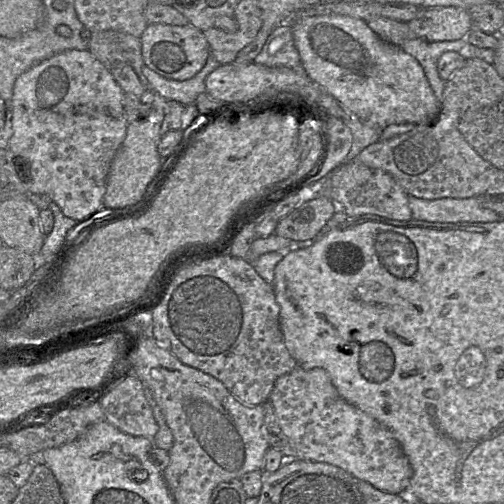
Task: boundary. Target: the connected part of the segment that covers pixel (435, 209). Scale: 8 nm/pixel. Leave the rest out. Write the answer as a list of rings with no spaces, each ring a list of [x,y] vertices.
[[[409,195],[412,219],[431,223],[487,223],[501,220],[493,210],[485,208],[477,197],[425,200]]]

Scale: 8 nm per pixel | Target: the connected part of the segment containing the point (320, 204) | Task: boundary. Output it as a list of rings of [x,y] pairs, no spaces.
[[[320,197],[303,203],[277,222],[274,234],[292,241],[312,239],[335,214],[330,198]]]

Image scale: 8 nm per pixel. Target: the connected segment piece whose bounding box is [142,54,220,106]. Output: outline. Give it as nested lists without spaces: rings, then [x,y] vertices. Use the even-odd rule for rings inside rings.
[[[210,54],[205,66],[193,78],[188,80],[166,79],[145,65],[142,67],[142,73],[147,79],[151,91],[166,100],[173,100],[183,106],[189,106],[194,105],[199,94],[205,93],[205,79],[219,66],[220,64]]]

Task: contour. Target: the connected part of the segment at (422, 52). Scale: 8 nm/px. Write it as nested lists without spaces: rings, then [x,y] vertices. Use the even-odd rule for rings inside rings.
[[[414,38],[405,42],[400,48],[421,64],[437,100],[442,103],[445,81],[438,73],[438,59],[445,52],[457,52],[462,55],[466,44],[468,44],[466,39],[452,42],[428,42],[425,39]]]

